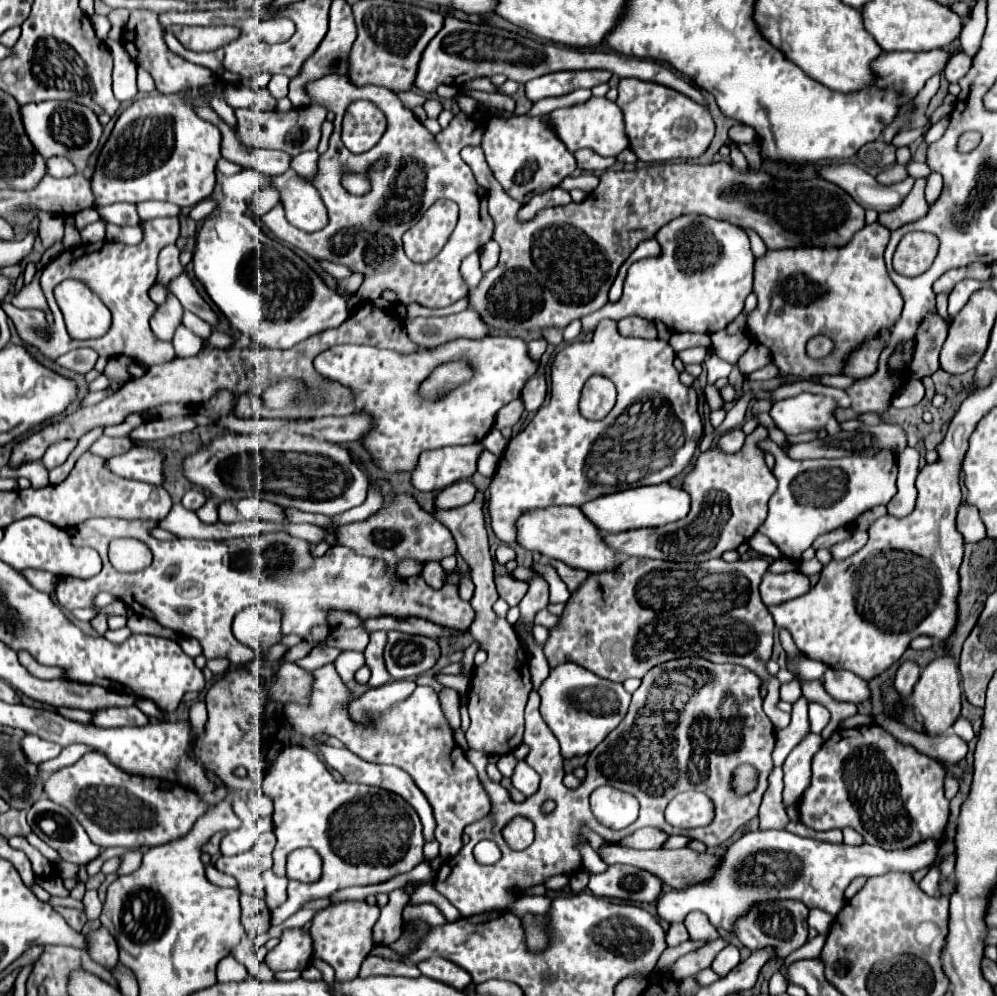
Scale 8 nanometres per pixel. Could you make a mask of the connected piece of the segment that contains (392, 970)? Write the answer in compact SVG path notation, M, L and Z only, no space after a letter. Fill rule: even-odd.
M368 955L360 967L360 977L374 977L374 975L402 975L402 977L420 977L416 965L408 967L404 961L390 961L384 957Z

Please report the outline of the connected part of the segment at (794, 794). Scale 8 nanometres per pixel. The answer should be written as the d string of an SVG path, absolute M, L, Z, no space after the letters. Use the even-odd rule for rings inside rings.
M810 733L786 757L784 761L784 805L798 803L798 799L802 799L802 791L810 787L810 761L822 743L824 739L820 735Z

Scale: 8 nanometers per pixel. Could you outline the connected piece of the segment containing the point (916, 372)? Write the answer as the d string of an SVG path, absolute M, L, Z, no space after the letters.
M938 313L926 315L926 319L918 327L918 335L914 337L916 341L916 351L910 367L910 375L916 379L928 377L940 369L940 349L948 333L948 321L942 319Z

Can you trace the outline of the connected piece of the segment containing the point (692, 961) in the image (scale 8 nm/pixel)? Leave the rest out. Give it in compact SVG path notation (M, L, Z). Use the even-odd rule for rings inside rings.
M718 939L718 943L708 943L708 945L704 945L700 951L692 951L692 953L680 957L680 959L670 967L668 973L670 973L674 979L684 979L684 977L688 977L688 975L696 975L700 969L710 967L712 961L714 961L714 957L716 957L716 953L718 953L720 949L724 949L726 945L728 945L728 941L724 941L724 939Z

